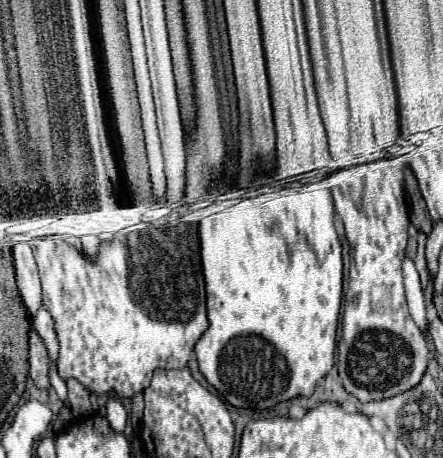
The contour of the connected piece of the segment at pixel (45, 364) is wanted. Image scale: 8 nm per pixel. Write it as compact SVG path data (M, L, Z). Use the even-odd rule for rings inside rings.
M31 331L29 333L29 377L39 389L49 389L49 353L43 339Z

